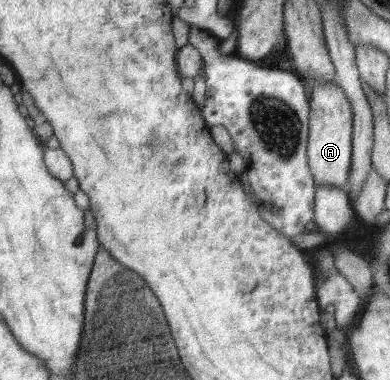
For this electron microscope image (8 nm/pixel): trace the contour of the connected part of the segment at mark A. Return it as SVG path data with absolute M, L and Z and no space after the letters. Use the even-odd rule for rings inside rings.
M314 83L309 85L310 118L308 165L316 186L333 186L348 192L353 155L352 105L336 83Z

